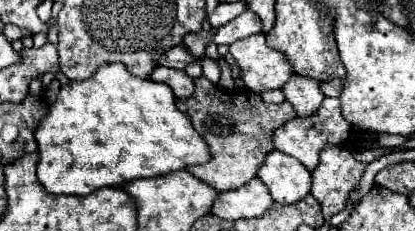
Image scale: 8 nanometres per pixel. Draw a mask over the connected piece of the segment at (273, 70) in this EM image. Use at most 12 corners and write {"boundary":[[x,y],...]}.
{"boundary":[[264,33],[232,43],[246,87],[280,89],[294,73]]}

